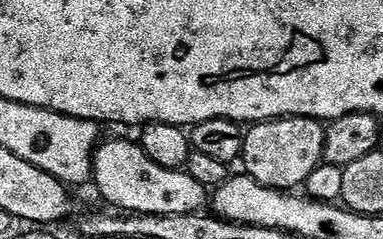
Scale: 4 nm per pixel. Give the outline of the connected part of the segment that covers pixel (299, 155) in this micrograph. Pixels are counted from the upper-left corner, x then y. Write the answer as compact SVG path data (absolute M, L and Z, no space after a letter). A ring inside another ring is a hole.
M278 117L271 121L258 121L248 126L245 135L245 146L241 152L240 164L245 164L244 172L248 176L253 177L259 183L263 183L263 187L271 187L272 189L284 189L286 191L297 191L302 188L307 179L307 175L311 175L311 171L315 171L315 167L319 167L325 160L325 125L317 121L314 117Z

